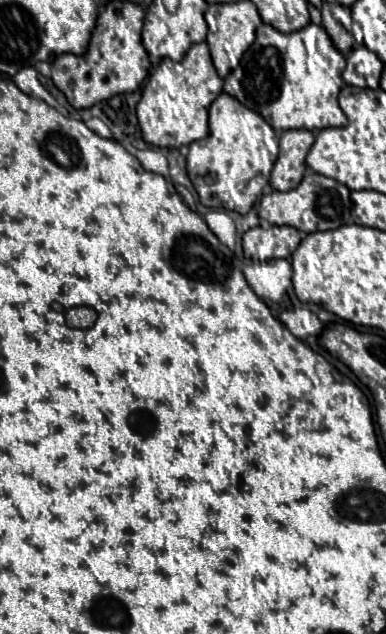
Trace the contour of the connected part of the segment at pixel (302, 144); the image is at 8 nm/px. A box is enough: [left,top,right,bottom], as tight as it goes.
[270,130,314,192]

